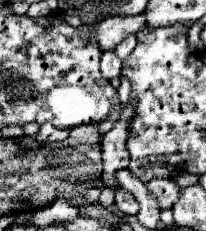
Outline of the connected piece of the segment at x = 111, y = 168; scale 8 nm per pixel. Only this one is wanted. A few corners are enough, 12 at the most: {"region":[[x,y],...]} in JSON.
{"region":[[125,104],[121,120],[103,134],[101,180],[117,192],[115,174],[129,164],[125,142],[133,108]]}

